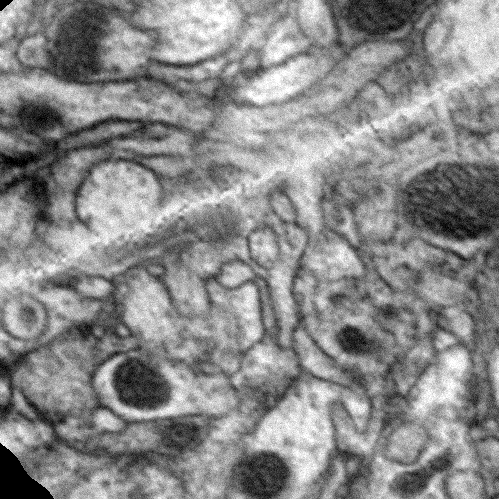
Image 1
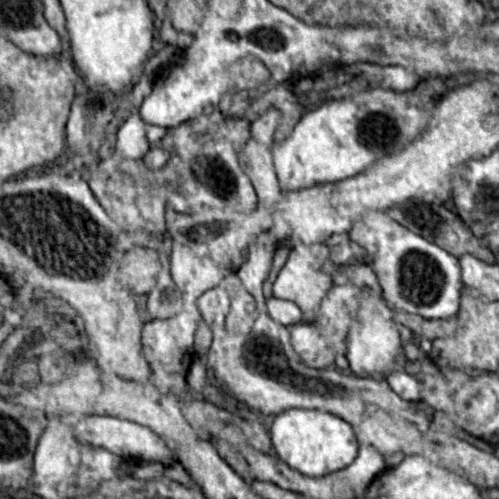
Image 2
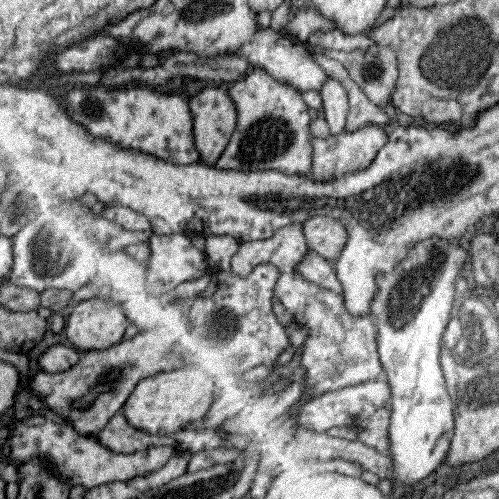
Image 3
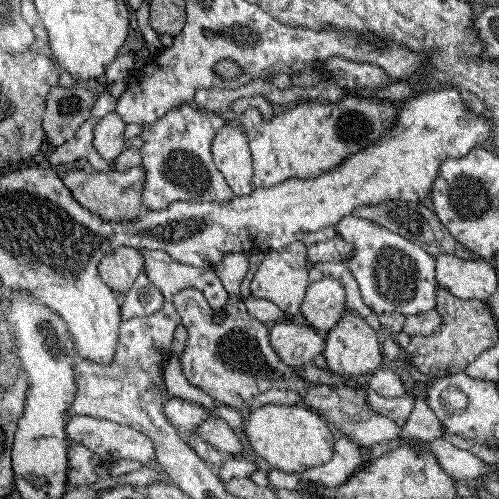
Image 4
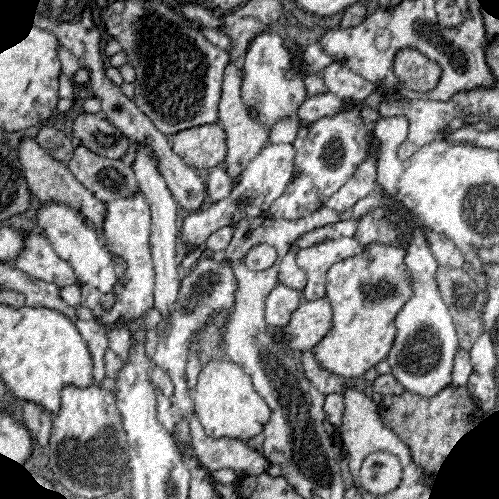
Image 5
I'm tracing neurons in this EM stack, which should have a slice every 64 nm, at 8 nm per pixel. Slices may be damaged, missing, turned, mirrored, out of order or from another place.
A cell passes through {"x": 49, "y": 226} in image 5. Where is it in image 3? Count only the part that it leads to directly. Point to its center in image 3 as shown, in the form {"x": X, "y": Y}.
{"x": 343, "y": 408}

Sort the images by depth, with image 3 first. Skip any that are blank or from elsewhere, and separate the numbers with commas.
3, 4, 2, 1, 5

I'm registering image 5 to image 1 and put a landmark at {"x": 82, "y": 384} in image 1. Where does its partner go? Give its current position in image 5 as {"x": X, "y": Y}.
{"x": 432, "y": 404}

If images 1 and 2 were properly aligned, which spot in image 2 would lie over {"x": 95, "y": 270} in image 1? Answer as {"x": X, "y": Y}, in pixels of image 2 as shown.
{"x": 391, "y": 395}

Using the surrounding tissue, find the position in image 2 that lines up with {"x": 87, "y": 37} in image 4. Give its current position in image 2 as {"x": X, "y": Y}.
{"x": 112, "y": 39}

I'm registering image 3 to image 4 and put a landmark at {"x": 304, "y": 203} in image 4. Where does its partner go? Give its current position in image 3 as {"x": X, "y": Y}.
{"x": 145, "y": 182}

